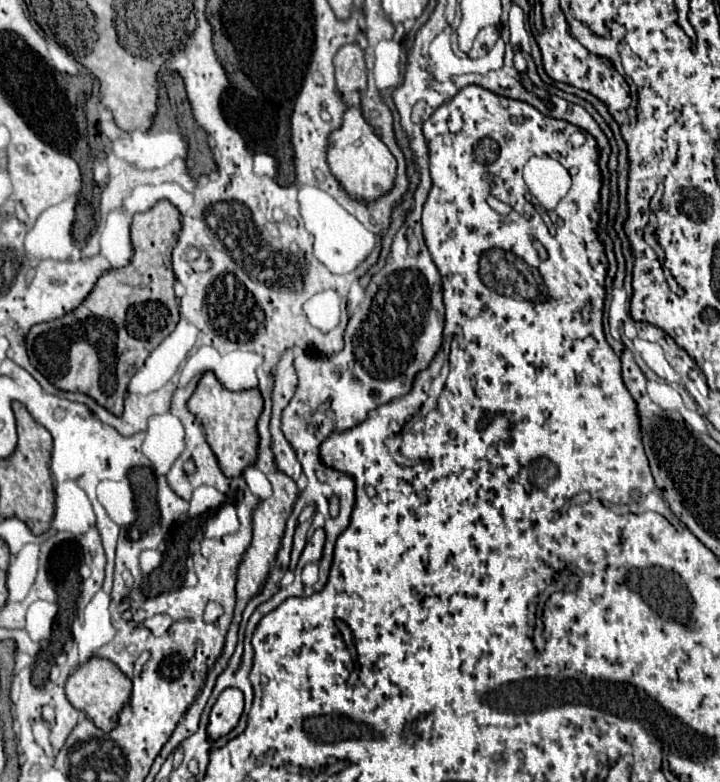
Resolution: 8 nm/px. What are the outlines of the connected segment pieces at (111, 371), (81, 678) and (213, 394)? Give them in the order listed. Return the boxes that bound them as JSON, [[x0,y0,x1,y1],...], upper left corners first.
[[26,201,180,415],[66,657,132,733],[188,371,264,477]]

